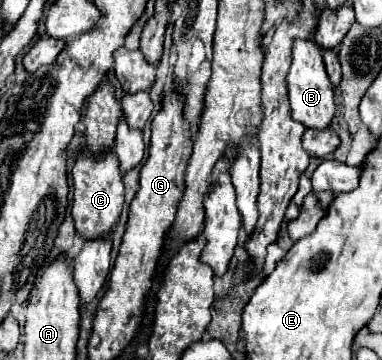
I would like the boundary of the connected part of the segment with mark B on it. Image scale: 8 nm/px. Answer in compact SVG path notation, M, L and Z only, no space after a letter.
M300 38L294 40L292 66L290 66L286 82L288 82L292 118L296 122L302 122L306 128L326 130L334 118L334 112L336 112L334 86L328 78L324 64L322 64L322 48L314 40L300 40Z

